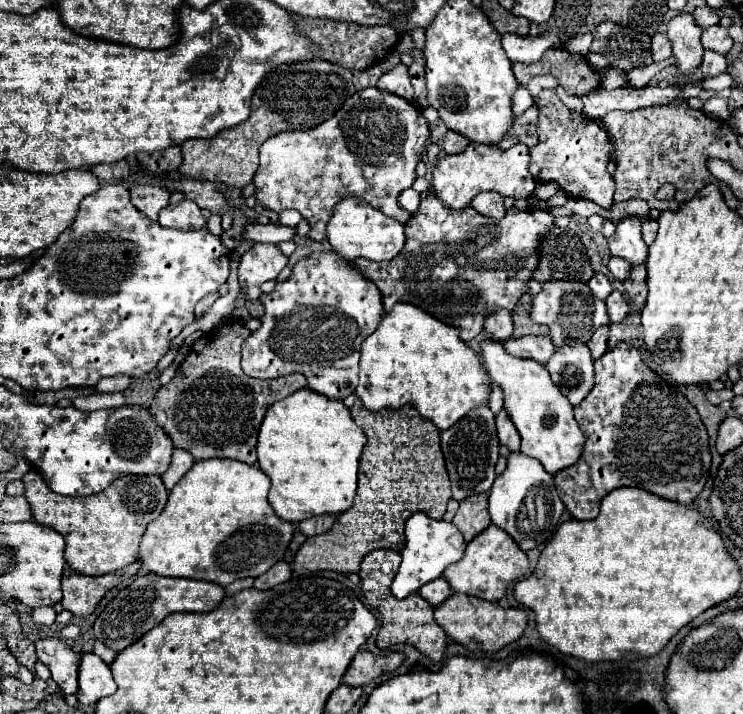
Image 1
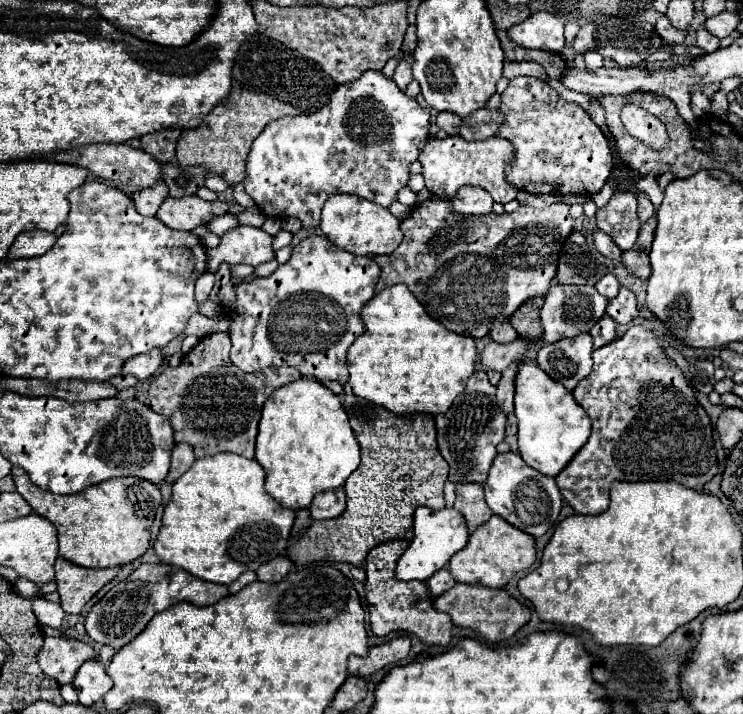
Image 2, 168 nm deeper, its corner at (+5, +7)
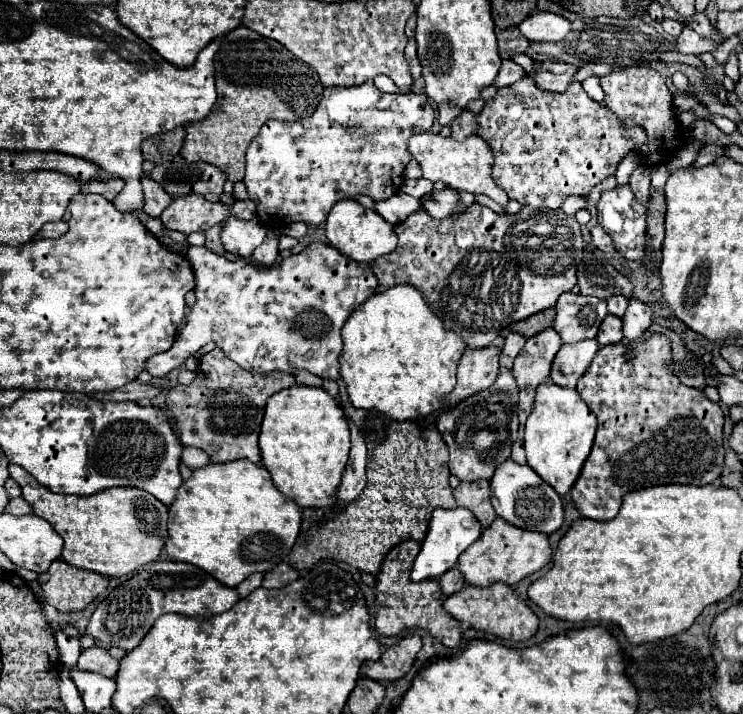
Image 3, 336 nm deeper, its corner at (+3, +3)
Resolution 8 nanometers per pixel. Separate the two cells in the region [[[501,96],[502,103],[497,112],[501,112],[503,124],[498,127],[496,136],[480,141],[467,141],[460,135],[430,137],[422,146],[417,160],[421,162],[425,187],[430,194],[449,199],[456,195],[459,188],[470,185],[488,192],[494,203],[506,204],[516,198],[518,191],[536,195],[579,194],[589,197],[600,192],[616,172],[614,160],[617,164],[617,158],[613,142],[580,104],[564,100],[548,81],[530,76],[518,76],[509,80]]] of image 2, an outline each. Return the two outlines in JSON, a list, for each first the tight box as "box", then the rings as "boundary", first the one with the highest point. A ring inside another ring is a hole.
[{"box":[496,76,617,196],"boundary":[[[518,76],[509,80],[501,94],[502,103],[497,112],[503,116],[503,124],[498,127],[496,136],[508,140],[512,145],[513,159],[507,165],[506,180],[518,191],[528,194],[579,194],[589,196],[600,190],[613,176],[614,160],[617,164],[613,142],[605,135],[600,126],[592,121],[588,112],[580,104],[564,100],[548,81],[530,76]]]},{"box":[417,135,518,204],"boundary":[[[455,135],[448,138],[430,137],[422,146],[417,160],[422,165],[425,187],[433,196],[449,199],[456,195],[459,188],[470,185],[488,192],[494,203],[506,204],[518,194],[518,189],[508,184],[505,174],[513,156],[510,142],[498,136],[480,141],[467,141],[462,136]]]}]

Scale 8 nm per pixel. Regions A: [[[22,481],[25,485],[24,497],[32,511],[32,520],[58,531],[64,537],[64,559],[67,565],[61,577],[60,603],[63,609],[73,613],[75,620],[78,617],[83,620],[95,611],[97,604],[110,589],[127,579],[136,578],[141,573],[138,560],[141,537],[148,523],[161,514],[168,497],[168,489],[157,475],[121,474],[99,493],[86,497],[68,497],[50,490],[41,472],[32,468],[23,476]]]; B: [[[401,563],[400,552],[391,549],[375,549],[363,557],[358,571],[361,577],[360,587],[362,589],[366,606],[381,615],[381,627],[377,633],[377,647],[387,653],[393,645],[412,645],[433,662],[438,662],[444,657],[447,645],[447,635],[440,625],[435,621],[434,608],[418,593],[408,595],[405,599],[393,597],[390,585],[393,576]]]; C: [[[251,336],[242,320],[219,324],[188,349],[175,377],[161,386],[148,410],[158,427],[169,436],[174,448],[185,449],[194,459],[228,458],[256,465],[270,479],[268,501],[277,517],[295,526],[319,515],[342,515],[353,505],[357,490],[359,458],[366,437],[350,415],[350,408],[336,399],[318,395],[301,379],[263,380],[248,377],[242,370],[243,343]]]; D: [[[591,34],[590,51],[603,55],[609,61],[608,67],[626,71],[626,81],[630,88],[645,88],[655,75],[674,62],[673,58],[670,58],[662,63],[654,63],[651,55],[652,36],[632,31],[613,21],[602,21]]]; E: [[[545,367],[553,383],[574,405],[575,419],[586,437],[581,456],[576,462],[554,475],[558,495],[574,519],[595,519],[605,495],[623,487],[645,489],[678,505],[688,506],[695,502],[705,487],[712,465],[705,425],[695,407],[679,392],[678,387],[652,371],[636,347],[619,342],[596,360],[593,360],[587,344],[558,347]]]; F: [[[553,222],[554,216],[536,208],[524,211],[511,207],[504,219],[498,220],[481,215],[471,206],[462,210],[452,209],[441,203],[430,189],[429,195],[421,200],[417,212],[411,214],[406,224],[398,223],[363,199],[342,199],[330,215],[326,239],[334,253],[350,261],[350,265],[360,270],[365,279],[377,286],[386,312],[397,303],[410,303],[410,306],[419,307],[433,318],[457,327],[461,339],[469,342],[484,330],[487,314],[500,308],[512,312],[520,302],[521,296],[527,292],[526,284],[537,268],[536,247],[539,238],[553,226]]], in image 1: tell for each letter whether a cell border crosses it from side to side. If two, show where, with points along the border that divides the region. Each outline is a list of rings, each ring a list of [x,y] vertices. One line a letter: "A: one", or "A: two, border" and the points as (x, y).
A: two, border (138, 561), (97, 575), (83, 574), (67, 565)
B: one
C: two, border (300, 389), (275, 401), (264, 412), (255, 446), (258, 465)
D: two, border (653, 63), (631, 68), (626, 72)
E: two, border (594, 360), (593, 386), (574, 406)
F: two, border (404, 224), (405, 242), (394, 257), (380, 261), (357, 257), (350, 262)

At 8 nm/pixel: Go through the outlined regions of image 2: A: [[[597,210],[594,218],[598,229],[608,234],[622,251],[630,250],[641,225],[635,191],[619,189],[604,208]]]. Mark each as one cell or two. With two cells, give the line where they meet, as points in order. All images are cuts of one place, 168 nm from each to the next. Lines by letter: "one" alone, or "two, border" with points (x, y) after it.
A: one

